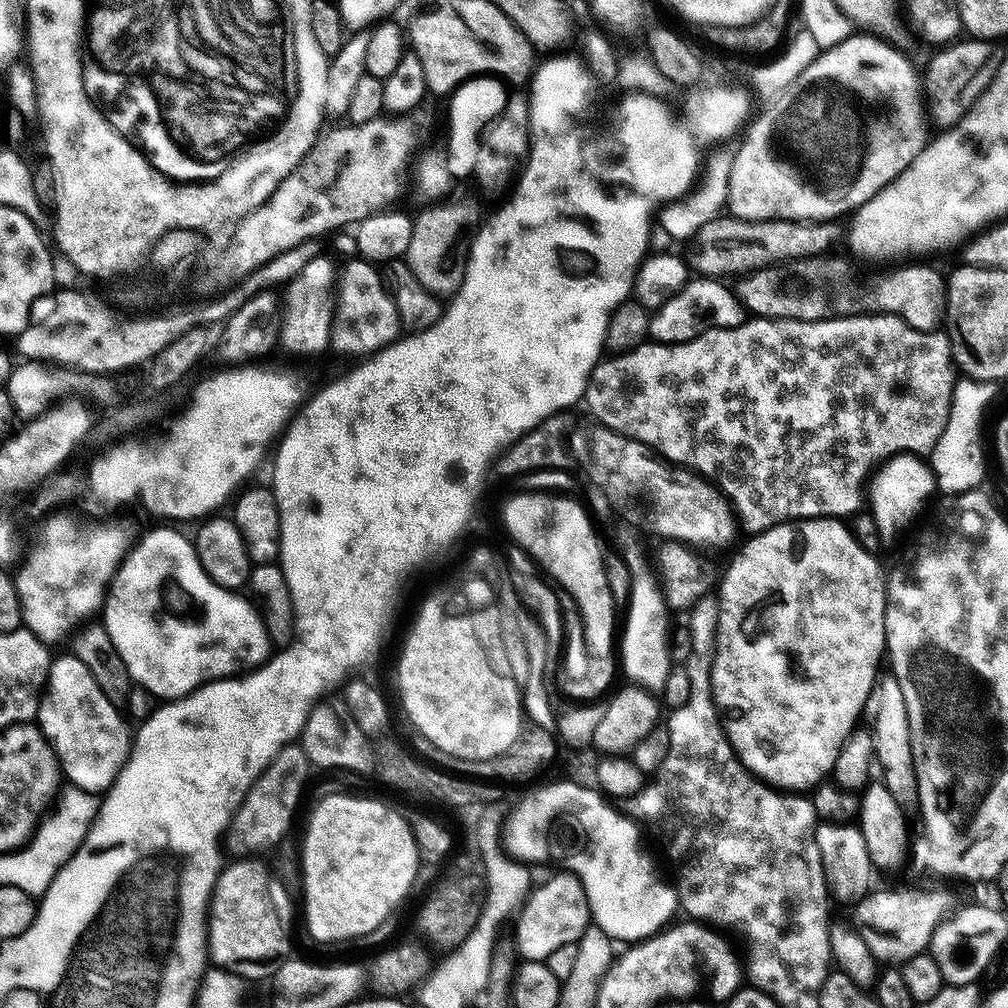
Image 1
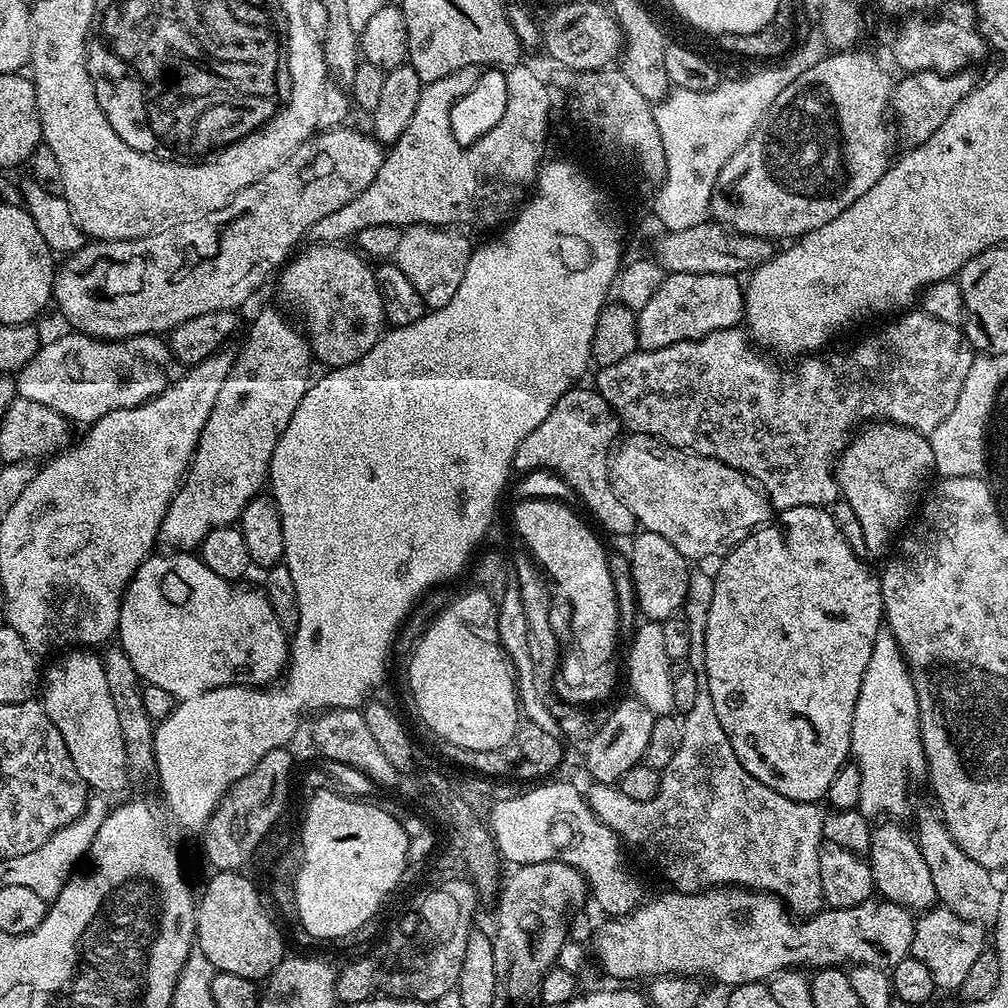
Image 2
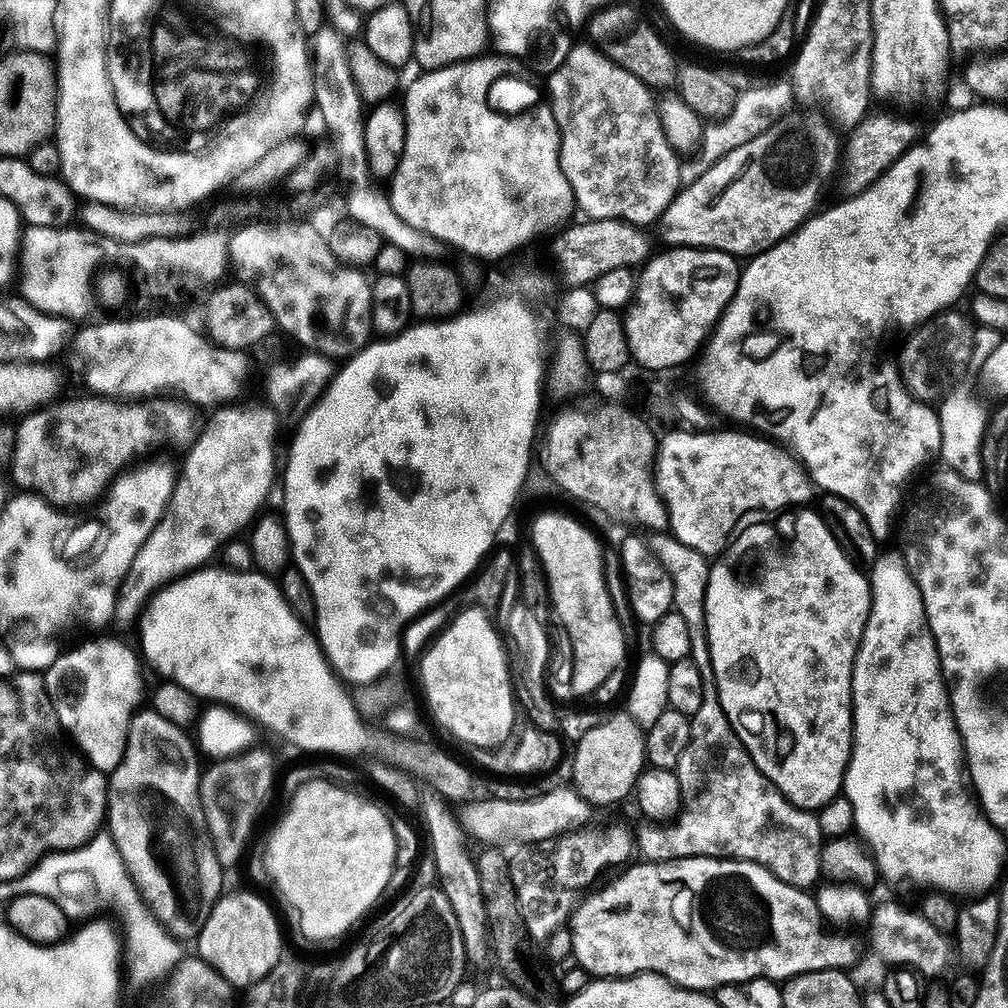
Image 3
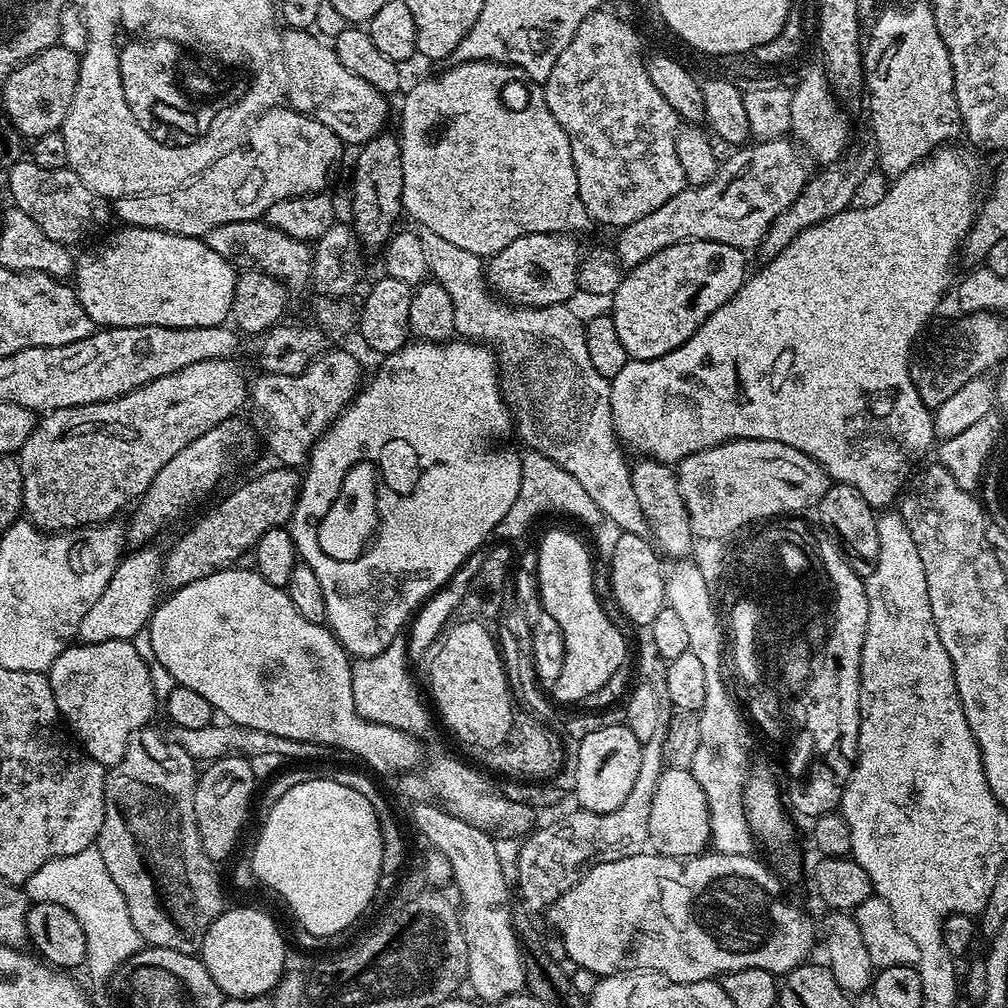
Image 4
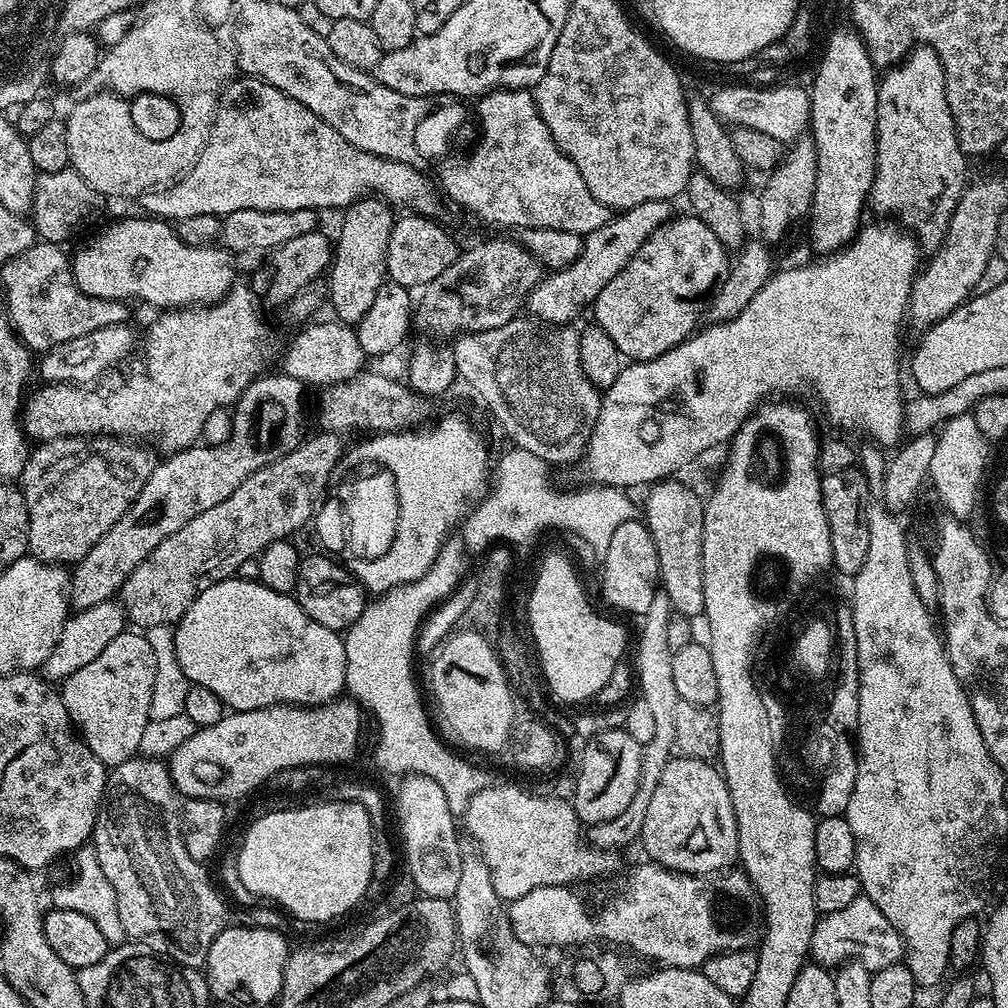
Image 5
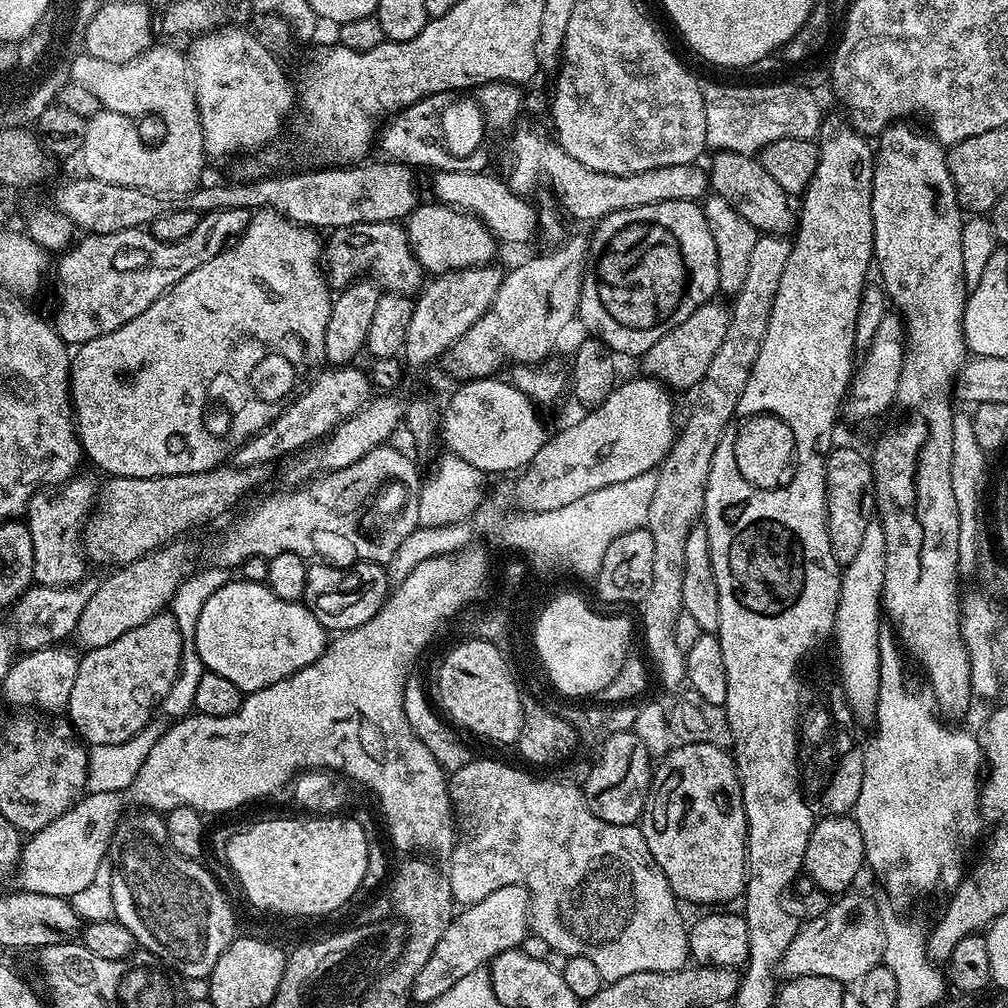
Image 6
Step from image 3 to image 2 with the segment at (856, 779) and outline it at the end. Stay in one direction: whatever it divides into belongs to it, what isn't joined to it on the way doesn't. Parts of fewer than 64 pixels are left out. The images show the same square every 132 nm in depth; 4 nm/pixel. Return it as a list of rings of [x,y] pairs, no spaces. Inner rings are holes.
[[[887,630],[877,631],[872,641],[870,662],[866,662],[862,690],[858,690],[858,702],[854,706],[850,756],[862,776],[858,807],[863,816],[900,818],[908,808],[912,776],[925,771],[926,761],[914,682],[898,642]]]

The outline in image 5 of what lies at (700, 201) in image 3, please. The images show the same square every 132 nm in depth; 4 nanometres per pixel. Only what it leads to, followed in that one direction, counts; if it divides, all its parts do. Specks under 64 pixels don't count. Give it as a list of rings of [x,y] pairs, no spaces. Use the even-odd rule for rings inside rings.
[[[651,200],[650,202],[642,202],[633,208],[625,208],[619,214],[613,215],[612,219],[607,220],[601,228],[584,237],[582,250],[578,254],[578,258],[574,258],[574,262],[570,262],[570,266],[549,271],[538,282],[538,286],[534,286],[534,290],[528,295],[526,301],[527,311],[532,311],[529,313],[533,317],[539,318],[547,325],[571,325],[573,323],[572,319],[583,308],[591,309],[595,305],[602,286],[606,286],[606,282],[610,282],[610,278],[614,278],[614,274],[618,274],[623,270],[626,262],[630,262],[632,255],[642,246],[642,242],[646,242],[646,238],[650,238],[650,234],[654,234],[654,230],[658,230],[658,226],[662,226],[667,220],[672,219],[674,215],[672,207],[674,207],[673,201]]]

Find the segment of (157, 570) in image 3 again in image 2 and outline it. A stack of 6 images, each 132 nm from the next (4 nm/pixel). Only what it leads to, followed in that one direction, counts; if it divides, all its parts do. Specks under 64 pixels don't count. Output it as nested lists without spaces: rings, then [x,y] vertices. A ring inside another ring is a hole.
[[[264,308],[253,318],[252,329],[244,340],[244,349],[240,356],[238,352],[227,378],[222,382],[222,390],[218,390],[214,410],[210,410],[210,418],[200,435],[188,475],[183,477],[162,518],[158,537],[161,545],[169,544],[167,547],[172,550],[199,549],[210,530],[235,525],[244,507],[261,495],[263,488],[260,487],[265,487],[280,433],[286,430],[290,418],[294,418],[294,410],[298,410],[298,402],[302,402],[306,394],[310,383],[308,367],[314,364],[307,335],[297,325],[296,328],[276,308]]]

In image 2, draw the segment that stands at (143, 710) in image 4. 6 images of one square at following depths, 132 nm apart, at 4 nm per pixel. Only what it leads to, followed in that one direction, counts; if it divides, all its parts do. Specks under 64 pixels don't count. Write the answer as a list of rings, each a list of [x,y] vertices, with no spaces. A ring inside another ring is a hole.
[[[68,650],[61,660],[49,666],[48,672],[42,676],[42,703],[50,722],[58,726],[58,734],[62,734],[62,742],[66,742],[66,750],[70,750],[70,758],[74,758],[74,767],[87,782],[89,789],[100,794],[116,792],[128,780],[130,769],[126,758],[126,746],[122,738],[122,726],[118,726],[118,710],[114,710],[114,698],[110,698],[110,686],[106,686],[106,670],[104,661],[92,650]]]

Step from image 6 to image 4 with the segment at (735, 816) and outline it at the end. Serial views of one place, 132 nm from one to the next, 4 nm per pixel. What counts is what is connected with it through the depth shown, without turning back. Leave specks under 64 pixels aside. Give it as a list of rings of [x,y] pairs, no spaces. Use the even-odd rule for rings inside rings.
[[[665,767],[662,778],[658,778],[654,803],[650,805],[648,838],[651,847],[662,856],[677,858],[699,856],[709,847],[712,839],[710,810],[706,802],[706,794],[702,786],[698,786],[698,778],[694,778],[691,770]]]

